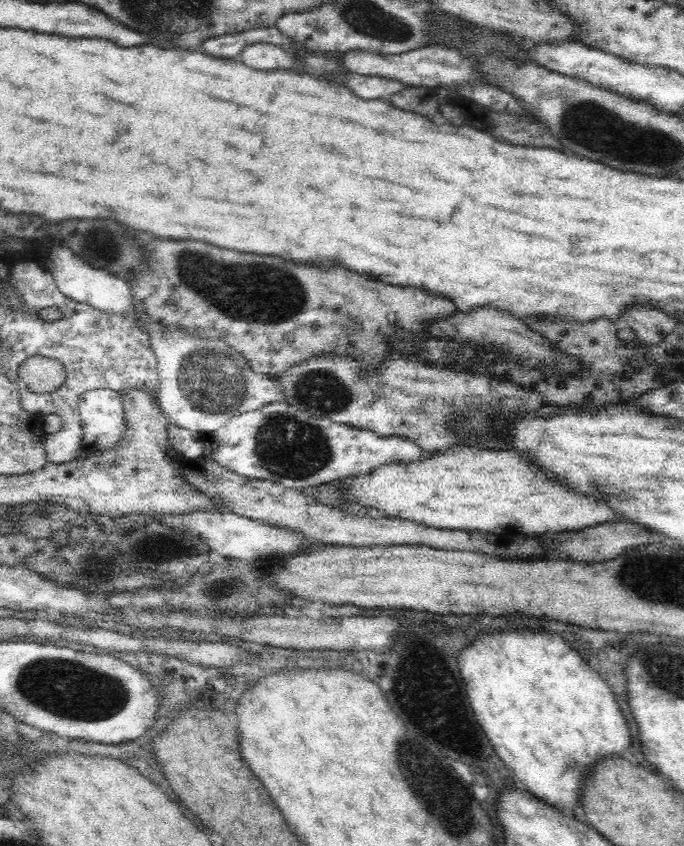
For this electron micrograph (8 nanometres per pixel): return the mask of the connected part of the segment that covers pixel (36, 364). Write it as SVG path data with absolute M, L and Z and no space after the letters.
M28 360L20 368L21 380L35 394L48 394L52 390L56 390L62 386L64 378L62 378L62 366L56 364L42 364L42 360Z

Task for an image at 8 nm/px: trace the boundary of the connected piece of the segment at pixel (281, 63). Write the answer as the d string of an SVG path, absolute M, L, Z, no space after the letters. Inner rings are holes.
M262 40L244 46L240 50L237 59L246 66L252 66L252 68L258 68L258 70L272 70L284 67L305 73L304 69L301 68L301 64L297 64L297 60L293 60L289 53Z

